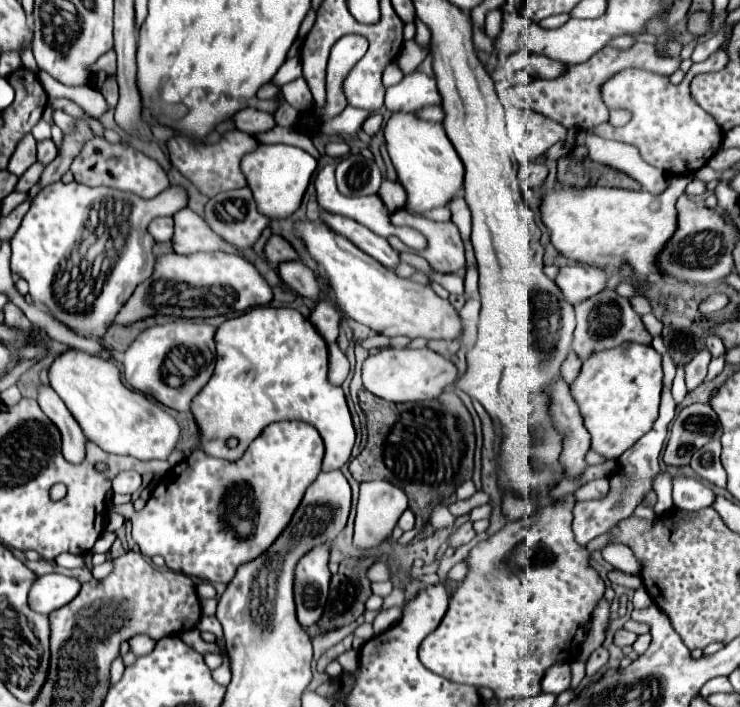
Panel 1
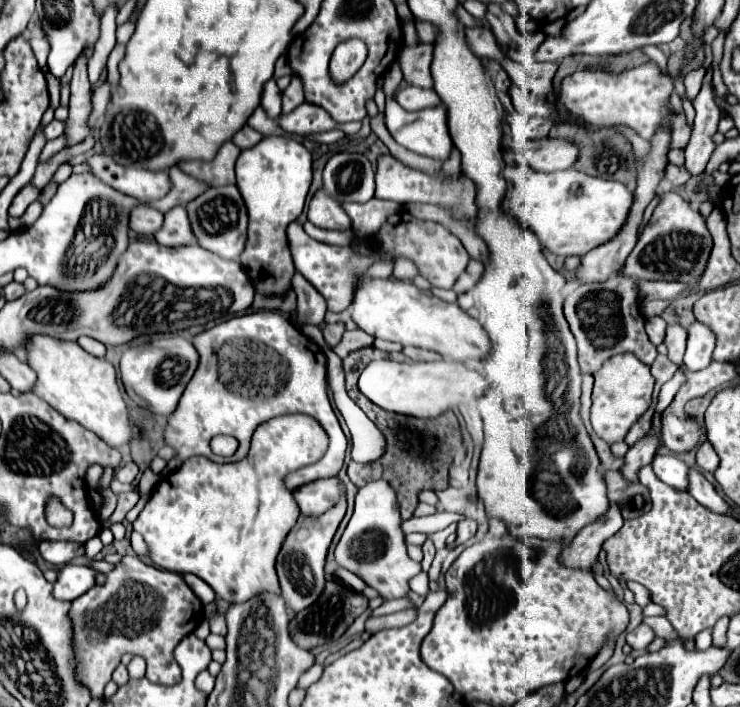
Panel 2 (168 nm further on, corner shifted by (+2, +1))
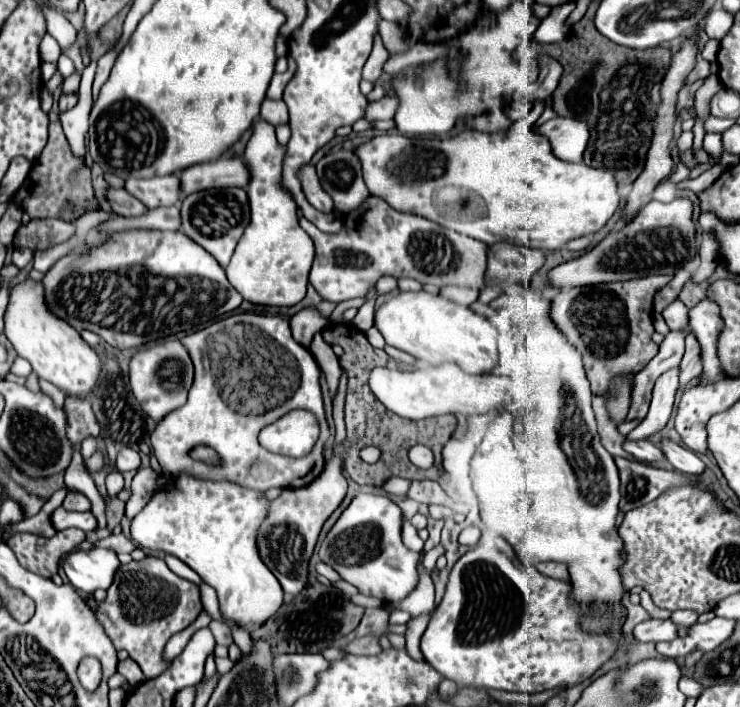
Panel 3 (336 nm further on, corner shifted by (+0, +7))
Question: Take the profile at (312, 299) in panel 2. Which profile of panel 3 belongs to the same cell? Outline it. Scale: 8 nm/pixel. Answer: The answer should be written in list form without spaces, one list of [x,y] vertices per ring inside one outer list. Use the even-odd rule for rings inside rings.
[[[305,307],[289,319],[289,325],[295,341],[299,341],[303,347],[309,347],[313,335],[327,327],[327,319],[315,307]]]

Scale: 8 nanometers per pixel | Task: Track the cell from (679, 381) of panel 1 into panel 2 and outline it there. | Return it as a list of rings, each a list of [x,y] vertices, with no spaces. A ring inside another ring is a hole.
[[[679,323],[675,325],[667,325],[667,333],[665,333],[665,345],[667,345],[667,355],[671,361],[675,361],[677,365],[683,363],[683,353],[685,353],[685,341],[687,341],[687,329],[681,327]]]

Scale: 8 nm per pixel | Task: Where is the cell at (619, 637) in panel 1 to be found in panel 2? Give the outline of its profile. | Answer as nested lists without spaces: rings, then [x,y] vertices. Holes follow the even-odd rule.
[[[641,623],[637,629],[633,629],[631,633],[627,633],[627,643],[633,647],[633,649],[641,649],[645,651],[647,645],[655,639],[655,633],[653,629],[649,629],[649,625]]]

